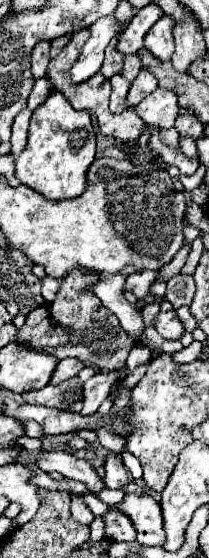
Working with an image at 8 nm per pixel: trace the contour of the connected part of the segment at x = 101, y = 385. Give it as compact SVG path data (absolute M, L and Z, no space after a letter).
M94 375L92 379L88 379L82 389L84 389L84 407L80 411L80 415L92 415L98 411L98 407L106 401L106 397L110 395L110 387L112 387L112 379L116 379L116 375Z

